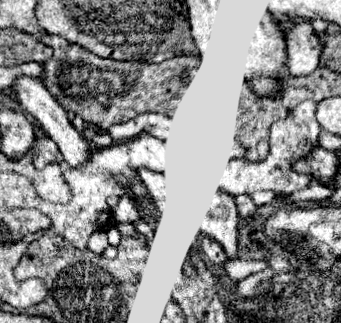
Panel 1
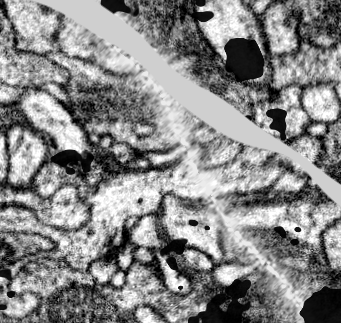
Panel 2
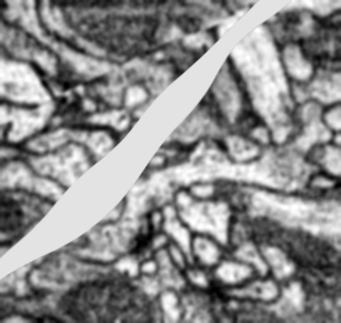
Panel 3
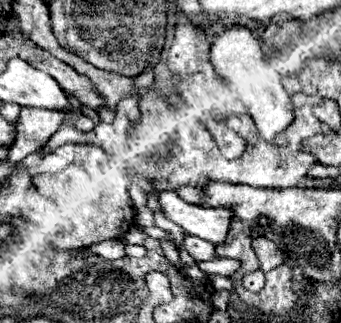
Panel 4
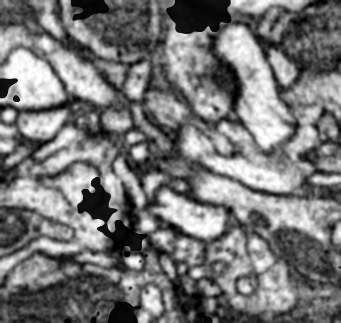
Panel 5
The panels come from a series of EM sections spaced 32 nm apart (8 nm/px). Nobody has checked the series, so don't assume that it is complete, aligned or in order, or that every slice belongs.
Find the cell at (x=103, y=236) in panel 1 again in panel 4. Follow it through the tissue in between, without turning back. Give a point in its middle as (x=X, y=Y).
(x=112, y=250)

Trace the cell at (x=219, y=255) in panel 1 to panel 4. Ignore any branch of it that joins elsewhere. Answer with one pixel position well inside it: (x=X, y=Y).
(x=201, y=250)

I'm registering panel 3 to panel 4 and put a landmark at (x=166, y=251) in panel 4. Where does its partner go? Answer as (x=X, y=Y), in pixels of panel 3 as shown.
(x=176, y=262)

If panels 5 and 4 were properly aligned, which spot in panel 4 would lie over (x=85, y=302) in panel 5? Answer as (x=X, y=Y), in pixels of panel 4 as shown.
(x=90, y=294)

